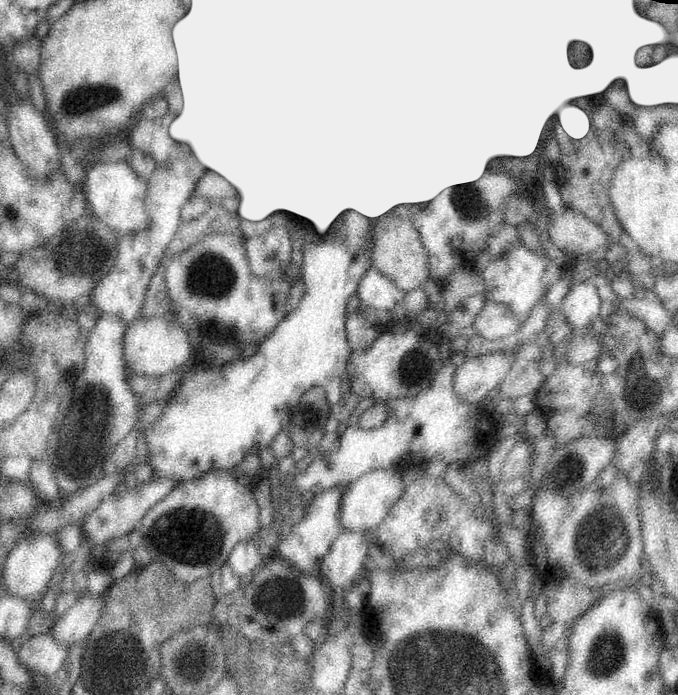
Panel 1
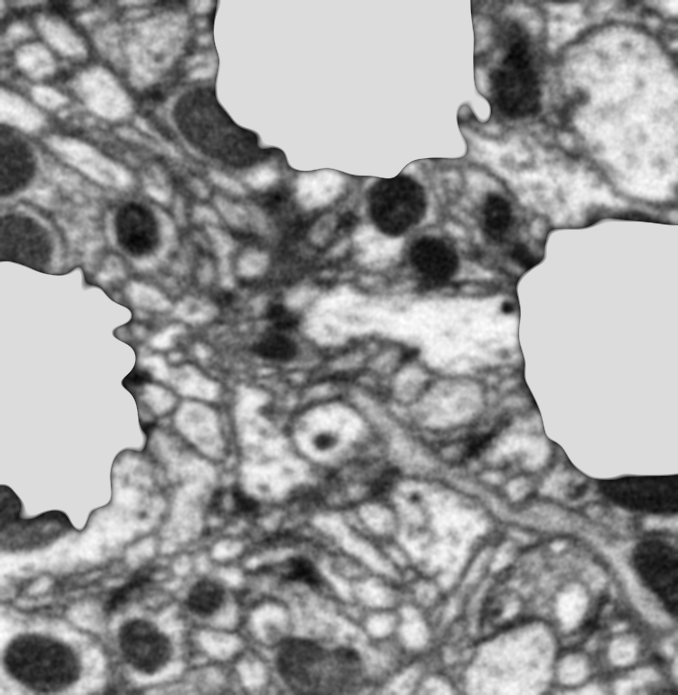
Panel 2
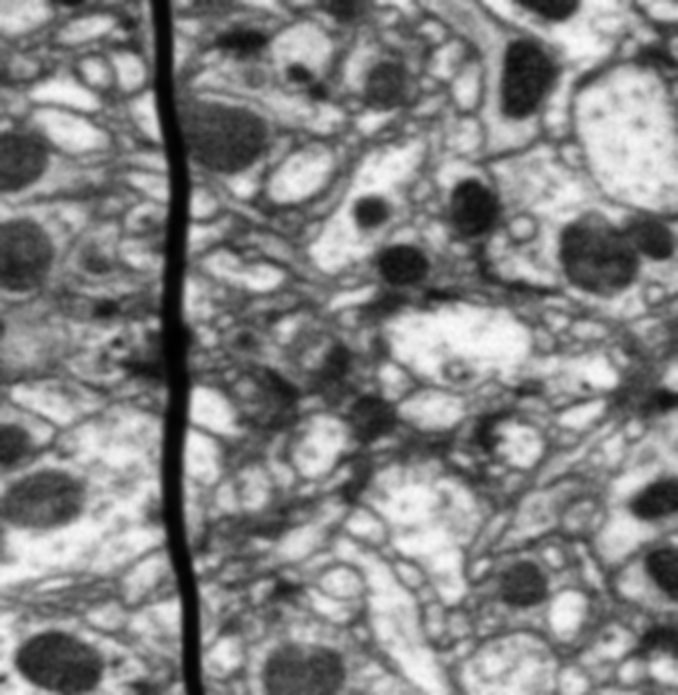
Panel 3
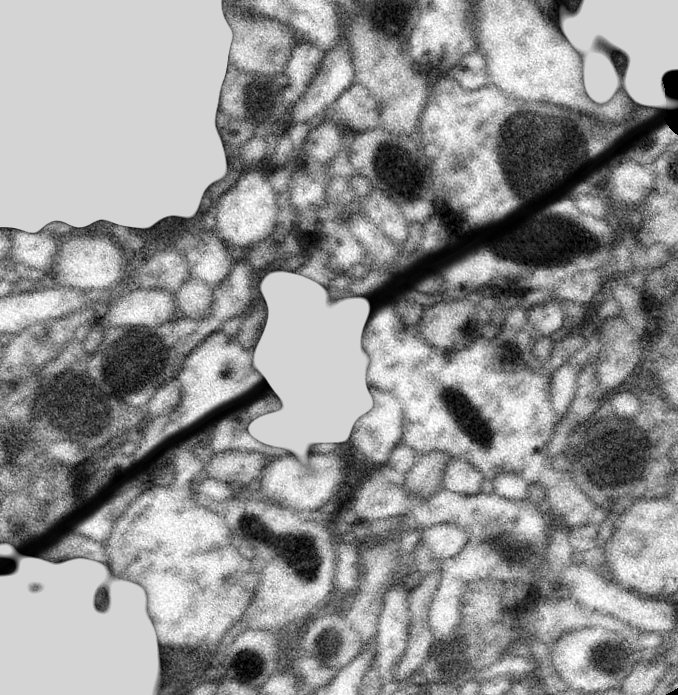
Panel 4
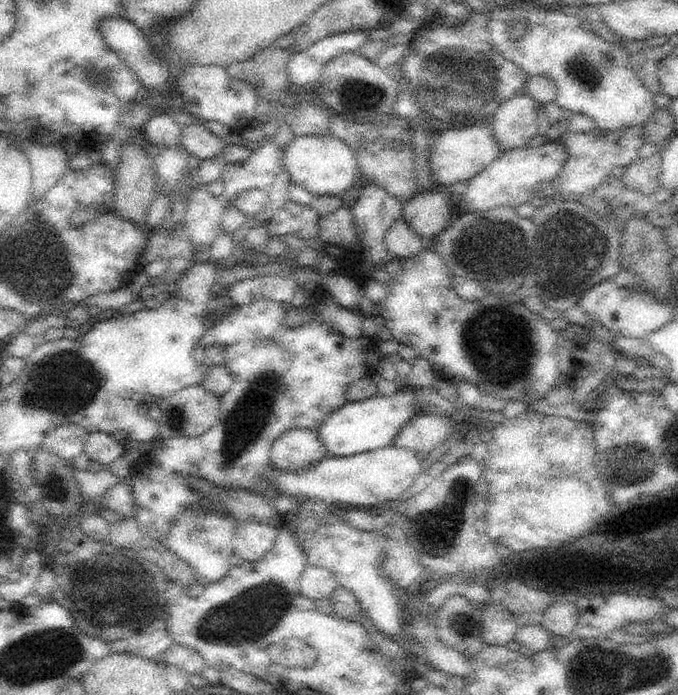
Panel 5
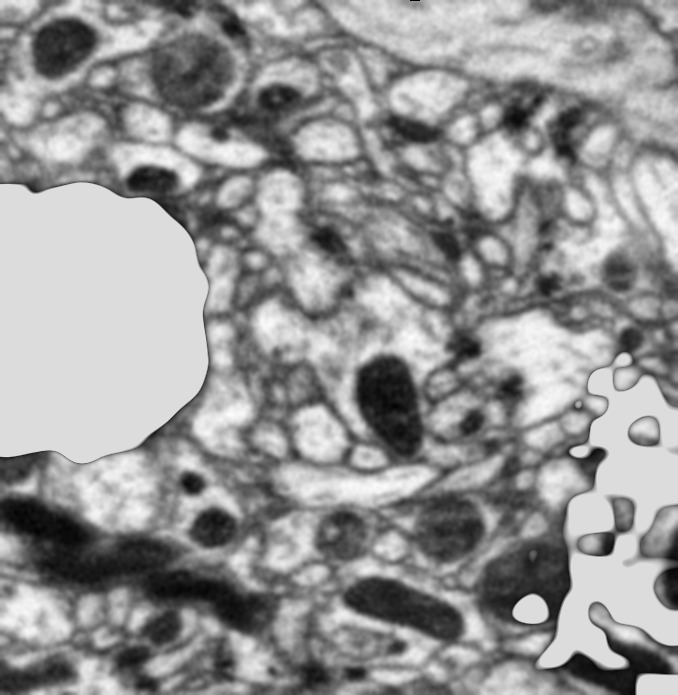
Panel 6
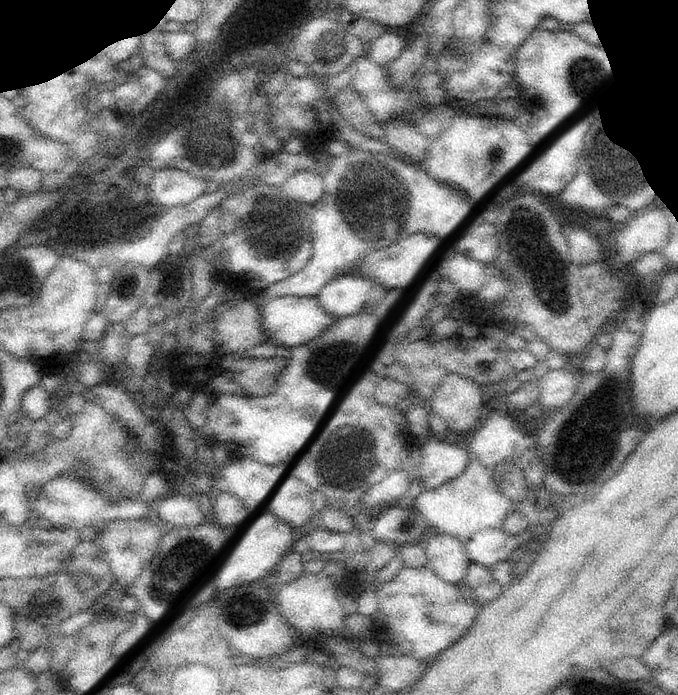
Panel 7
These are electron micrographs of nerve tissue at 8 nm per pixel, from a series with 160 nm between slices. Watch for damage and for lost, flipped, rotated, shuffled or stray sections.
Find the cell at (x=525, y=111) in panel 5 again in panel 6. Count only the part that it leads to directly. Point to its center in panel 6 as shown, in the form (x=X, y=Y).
(x=139, y=121)

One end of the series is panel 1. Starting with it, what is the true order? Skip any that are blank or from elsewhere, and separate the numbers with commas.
1, 2, 3, 4, 5, 6, 7

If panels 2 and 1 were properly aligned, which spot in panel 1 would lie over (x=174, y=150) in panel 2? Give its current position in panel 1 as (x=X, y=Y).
(x=108, y=488)

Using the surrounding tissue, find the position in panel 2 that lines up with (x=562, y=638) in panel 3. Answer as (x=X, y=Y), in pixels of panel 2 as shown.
(x=560, y=634)

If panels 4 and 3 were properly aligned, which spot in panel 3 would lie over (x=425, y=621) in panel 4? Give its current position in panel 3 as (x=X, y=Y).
(x=263, y=639)

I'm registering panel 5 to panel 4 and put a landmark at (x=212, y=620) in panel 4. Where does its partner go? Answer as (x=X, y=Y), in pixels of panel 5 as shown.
(x=544, y=544)

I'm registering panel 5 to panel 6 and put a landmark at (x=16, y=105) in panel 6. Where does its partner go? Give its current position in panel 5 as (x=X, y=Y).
(x=626, y=118)

